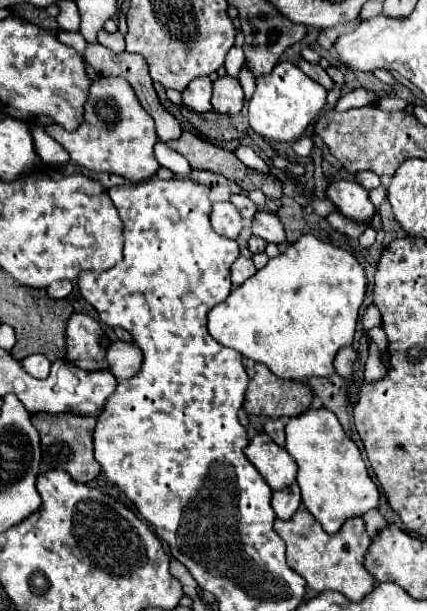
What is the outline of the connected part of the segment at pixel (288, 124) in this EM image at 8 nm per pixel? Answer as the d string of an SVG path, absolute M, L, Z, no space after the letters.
M277 63L271 73L257 79L255 93L247 103L249 125L269 141L295 141L325 107L325 97L325 87L309 79L295 63Z

